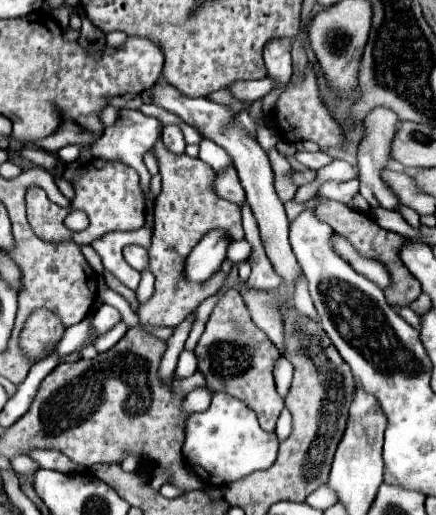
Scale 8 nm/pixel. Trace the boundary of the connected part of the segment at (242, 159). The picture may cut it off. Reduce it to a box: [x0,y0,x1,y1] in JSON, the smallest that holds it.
[152,84,300,304]

